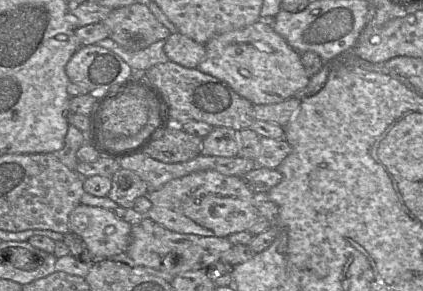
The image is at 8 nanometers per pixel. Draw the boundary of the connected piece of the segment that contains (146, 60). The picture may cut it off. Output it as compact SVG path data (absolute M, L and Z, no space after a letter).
M110 37L105 38L97 43L97 45L107 48L120 56L133 69L134 74L142 74L159 63L169 61L164 51L164 45L167 39L161 39L151 44L149 47L139 51L128 51L121 47Z

